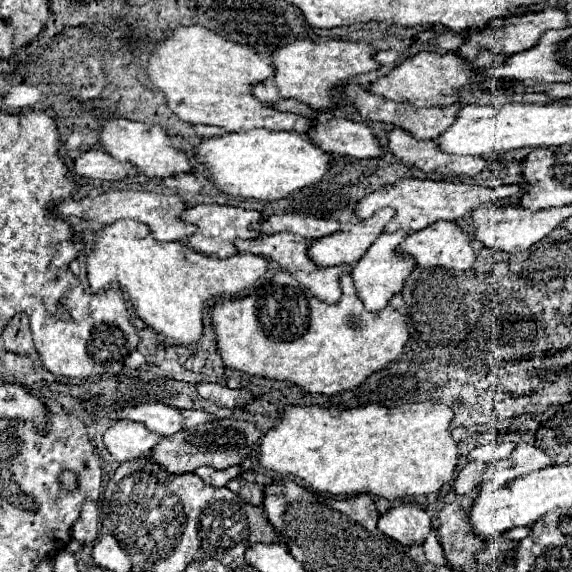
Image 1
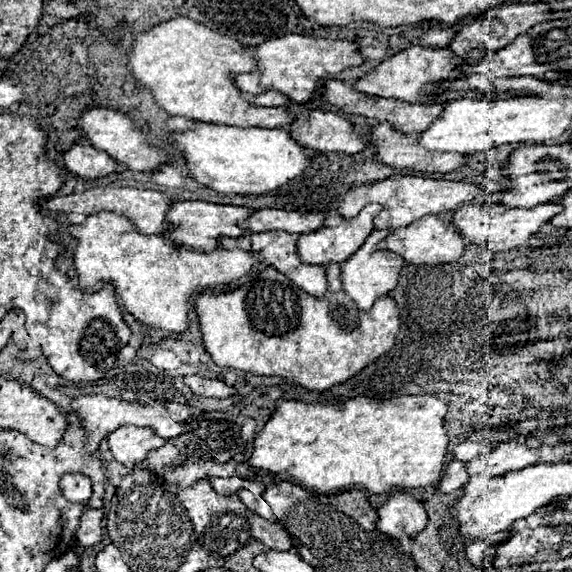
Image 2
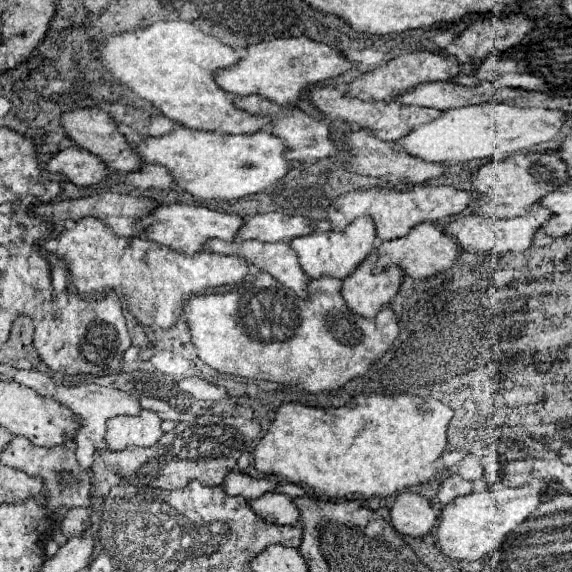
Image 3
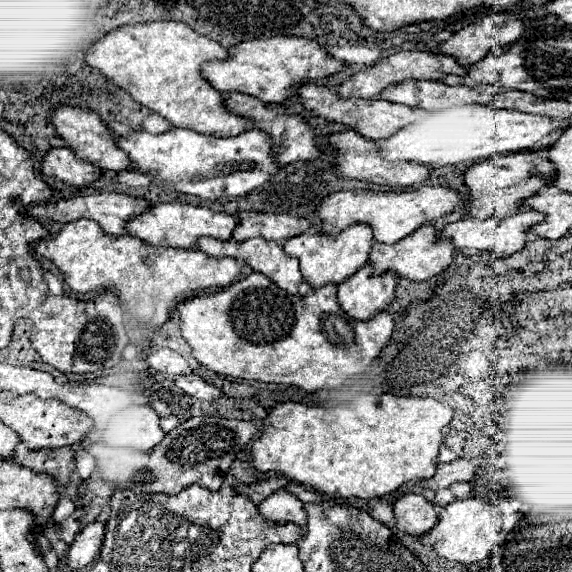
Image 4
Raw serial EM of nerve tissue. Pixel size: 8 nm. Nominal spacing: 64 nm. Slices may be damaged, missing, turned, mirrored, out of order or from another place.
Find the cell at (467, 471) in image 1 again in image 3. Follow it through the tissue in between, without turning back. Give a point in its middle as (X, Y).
(455, 486)

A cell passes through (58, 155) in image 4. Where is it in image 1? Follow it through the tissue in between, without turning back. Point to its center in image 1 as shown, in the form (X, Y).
(94, 165)

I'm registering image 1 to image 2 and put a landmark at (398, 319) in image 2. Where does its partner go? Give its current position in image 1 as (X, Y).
(404, 324)

